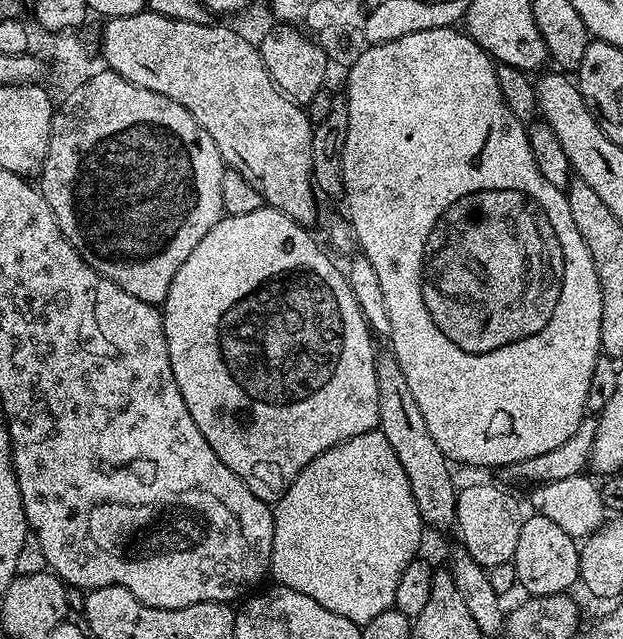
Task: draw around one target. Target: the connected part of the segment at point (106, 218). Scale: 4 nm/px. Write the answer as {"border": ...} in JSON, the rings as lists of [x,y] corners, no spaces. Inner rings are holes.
{"border":[[[107,69],[104,73],[97,74],[90,81],[84,81],[78,89],[68,93],[65,99],[57,104],[54,112],[54,120],[50,126],[48,137],[48,153],[40,172],[40,190],[48,201],[48,205],[54,214],[54,220],[60,225],[66,240],[80,252],[88,266],[96,269],[108,281],[120,285],[124,293],[132,293],[132,297],[140,297],[140,301],[161,305],[168,297],[168,285],[172,285],[172,277],[176,277],[176,269],[188,261],[188,253],[204,241],[204,233],[212,229],[224,217],[222,202],[220,201],[220,177],[224,170],[224,164],[220,157],[220,149],[216,149],[216,141],[204,133],[204,129],[176,101],[164,97],[160,93],[152,93],[152,89],[144,89],[124,77],[120,77],[115,71]]]}

